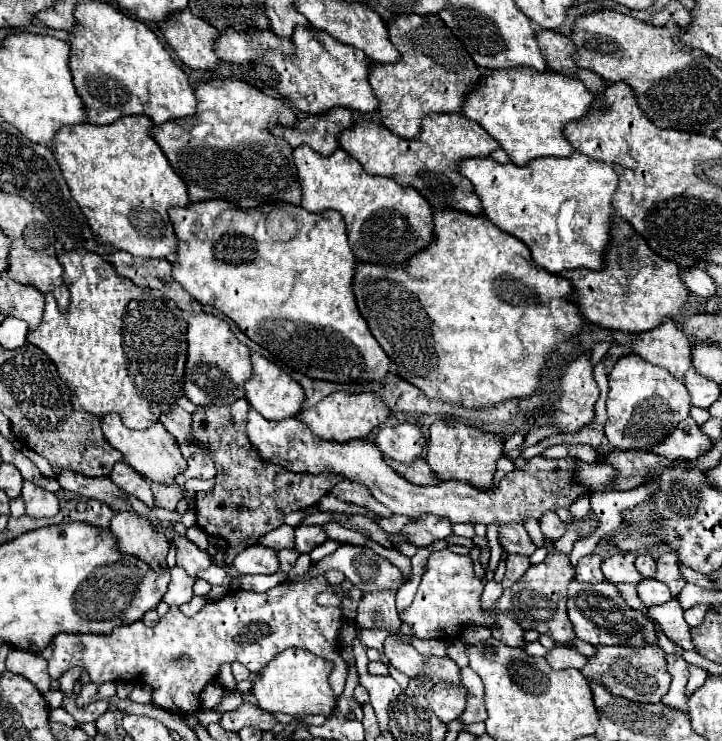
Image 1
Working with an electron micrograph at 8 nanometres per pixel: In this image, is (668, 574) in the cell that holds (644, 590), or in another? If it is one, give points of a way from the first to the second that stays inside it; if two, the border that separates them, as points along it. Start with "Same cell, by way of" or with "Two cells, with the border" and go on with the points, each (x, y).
Two cells, with the border (655, 579), (659, 580), (659, 582), (662, 582), (664, 585), (668, 586), (668, 589), (671, 591), (672, 599)

